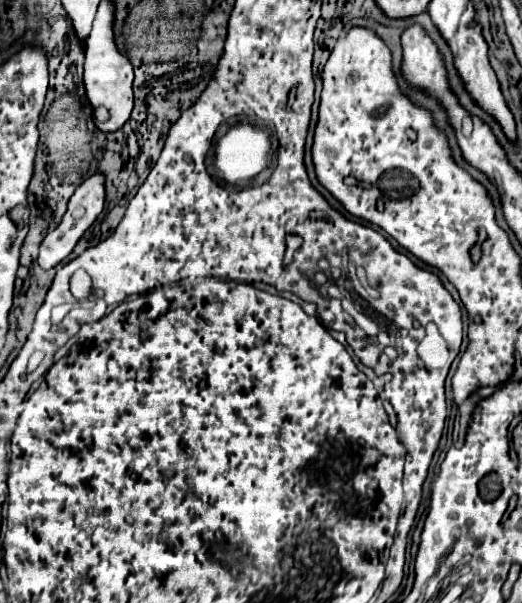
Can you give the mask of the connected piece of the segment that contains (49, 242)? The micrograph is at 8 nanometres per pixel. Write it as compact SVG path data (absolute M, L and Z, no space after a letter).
M94 173L92 177L84 179L84 181L76 187L74 195L72 195L70 201L68 201L68 211L66 211L62 223L58 225L58 229L50 231L50 233L44 237L42 245L40 245L38 265L40 265L42 269L52 269L52 267L56 267L62 259L66 259L66 257L72 253L72 249L74 249L74 245L78 243L78 239L84 235L84 231L86 231L86 229L96 221L96 217L102 213L104 201L106 201L106 187L104 187L104 185L106 185L106 175L104 175L104 173Z

